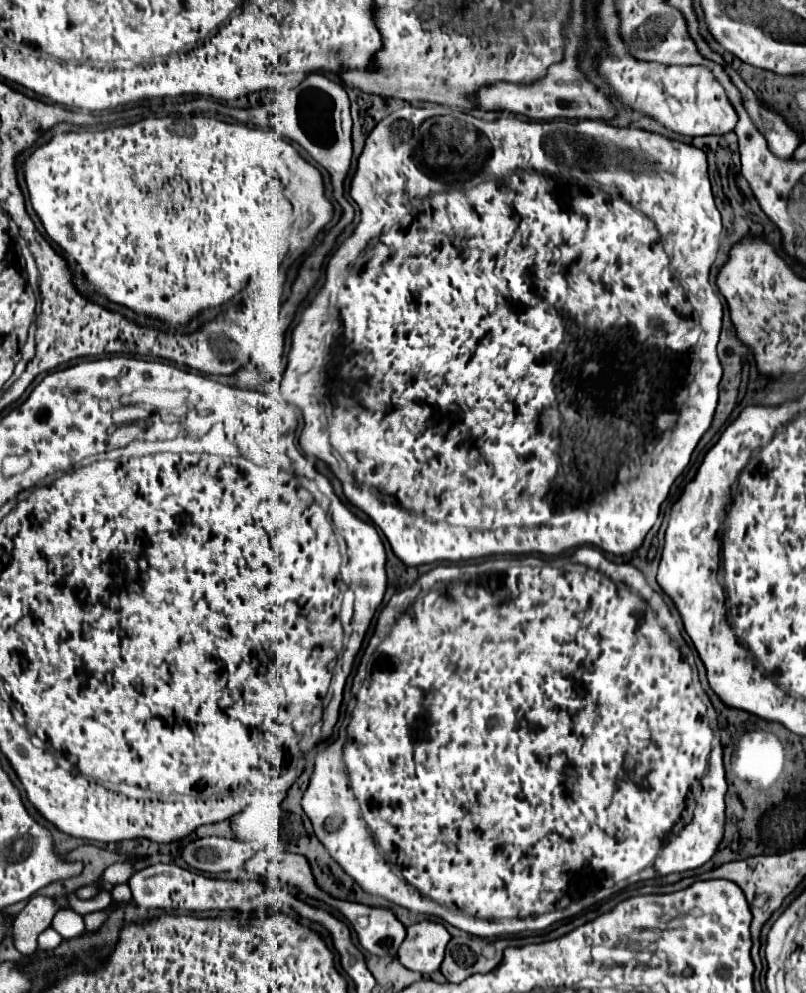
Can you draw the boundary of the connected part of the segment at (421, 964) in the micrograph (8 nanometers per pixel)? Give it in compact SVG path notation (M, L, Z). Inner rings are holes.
M420 921L408 927L408 935L398 949L398 959L404 967L418 973L434 973L444 959L450 933L434 921Z

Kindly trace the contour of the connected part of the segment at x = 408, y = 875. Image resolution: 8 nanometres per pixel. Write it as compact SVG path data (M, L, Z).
M580 547L574 555L576 563L570 563L570 561L564 561L564 559L558 559L558 561L548 561L548 563L540 563L540 565L522 565L522 561L514 561L510 563L510 559L490 559L482 565L440 565L436 569L432 569L430 573L422 575L410 589L394 595L394 599L390 601L388 607L382 609L380 617L377 619L375 631L369 641L369 648L374 650L372 654L372 669L367 674L367 669L361 671L358 670L354 678L352 690L355 690L354 697L356 705L352 710L351 717L348 717L348 722L342 724L339 730L338 738L334 742L326 746L325 749L319 751L316 755L314 775L310 779L310 785L302 797L302 807L306 811L306 815L310 817L312 825L314 825L314 831L320 839L320 843L328 849L328 853L338 861L338 865L356 881L360 883L360 887L368 893L374 893L374 895L380 895L396 905L402 905L414 913L428 913L428 915L438 915L442 917L444 921L448 921L450 925L466 931L466 933L472 933L476 937L482 937L488 935L488 937L500 937L500 935L512 935L512 933L520 933L520 931L542 931L546 927L550 927L552 923L556 921L562 921L566 919L566 909L572 907L572 913L580 913L588 907L592 907L594 903L599 903L602 899L610 897L612 893L618 893L622 889L634 885L640 881L649 879L655 879L661 877L658 875L670 875L670 873L682 873L682 871L690 871L690 869L696 869L700 865L704 865L712 853L718 849L718 843L722 839L722 829L724 829L724 795L726 795L726 776L723 763L723 748L720 741L720 734L718 730L717 713L708 697L706 692L703 690L699 680L698 670L696 666L697 653L692 647L679 648L678 645L670 639L670 635L676 635L676 621L671 617L671 612L668 605L665 604L663 596L658 595L644 579L644 575L632 567L632 565L618 565L618 563L612 563L608 561L602 551L594 549L594 547Z

